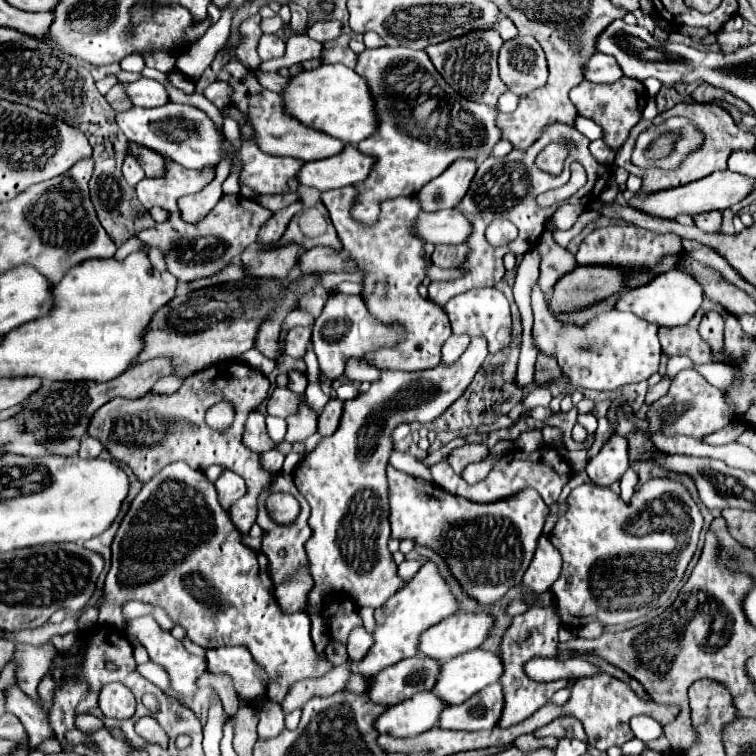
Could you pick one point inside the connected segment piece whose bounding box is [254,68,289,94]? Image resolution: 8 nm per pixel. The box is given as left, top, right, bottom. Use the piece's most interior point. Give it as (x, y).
(274, 82)

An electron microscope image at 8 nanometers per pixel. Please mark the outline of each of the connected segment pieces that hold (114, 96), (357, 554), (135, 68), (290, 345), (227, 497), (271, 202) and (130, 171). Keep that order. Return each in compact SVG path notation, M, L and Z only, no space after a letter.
M119 83L105 95L105 99L107 99L107 103L109 103L115 111L127 111L127 109L131 107L129 97L123 93L123 87L121 87Z
M473 337L467 351L451 367L439 365L417 373L381 371L381 377L371 383L367 393L345 401L337 431L331 437L321 439L295 469L295 485L311 507L311 537L305 543L305 551L314 581L308 596L311 639L317 653L323 653L329 645L327 627L319 617L319 605L325 591L349 595L357 605L377 609L405 585L397 575L397 565L387 547L391 529L385 469L393 451L393 429L401 423L433 423L463 395L485 357L487 341L483 337Z
M127 55L121 61L121 69L123 71L133 71L133 73L141 73L145 69L145 61L141 59L141 55Z
M297 327L293 331L289 331L287 341L285 341L285 353L293 359L303 359L307 349L311 345L311 329L303 329Z
M225 471L217 481L215 481L215 489L219 495L219 503L223 509L229 509L239 497L243 497L246 493L245 481L233 473L233 471Z
M287 193L287 195L263 195L261 199L261 205L269 211L277 211L277 209L283 209L295 201L299 201L299 193Z
M127 155L125 161L123 161L123 177L125 177L125 181L127 181L129 185L135 185L135 183L139 183L141 179L145 179L145 173L143 173L139 161L137 161L135 157L131 157L131 155Z

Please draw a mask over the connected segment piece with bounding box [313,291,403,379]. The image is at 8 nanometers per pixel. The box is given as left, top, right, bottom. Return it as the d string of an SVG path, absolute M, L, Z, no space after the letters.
M335 291L327 299L319 319L313 325L313 349L315 349L315 355L319 359L321 371L331 379L337 379L337 377L343 375L347 359L355 357L355 359L365 363L367 353L373 353L373 351L377 351L381 347L395 347L401 339L403 339L403 329L399 325L381 323L379 319L375 319L369 313L369 309L365 307L361 297L345 295L345 293L339 293L339 291Z

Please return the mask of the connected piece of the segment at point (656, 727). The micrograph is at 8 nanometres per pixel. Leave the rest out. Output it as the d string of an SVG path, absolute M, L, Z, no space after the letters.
M637 715L631 719L631 729L637 739L641 741L653 741L663 737L663 725L647 715Z

